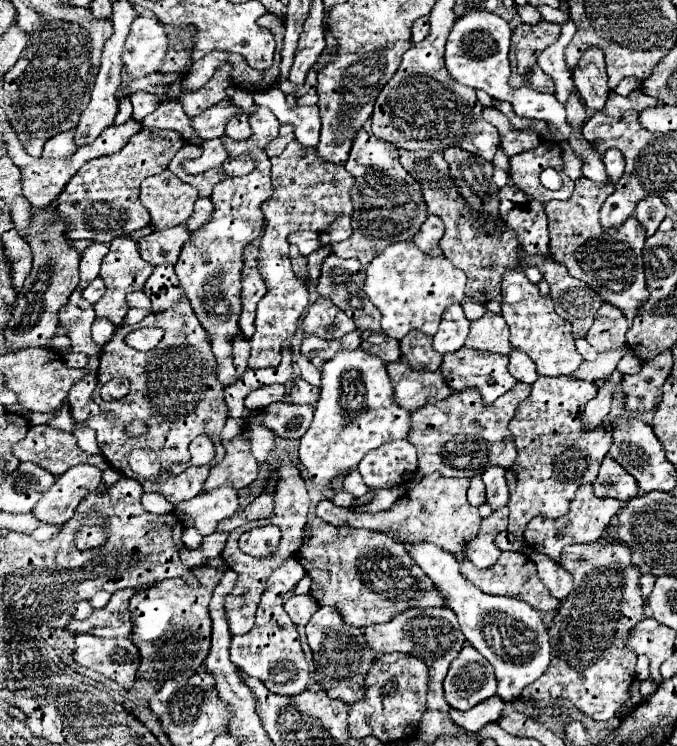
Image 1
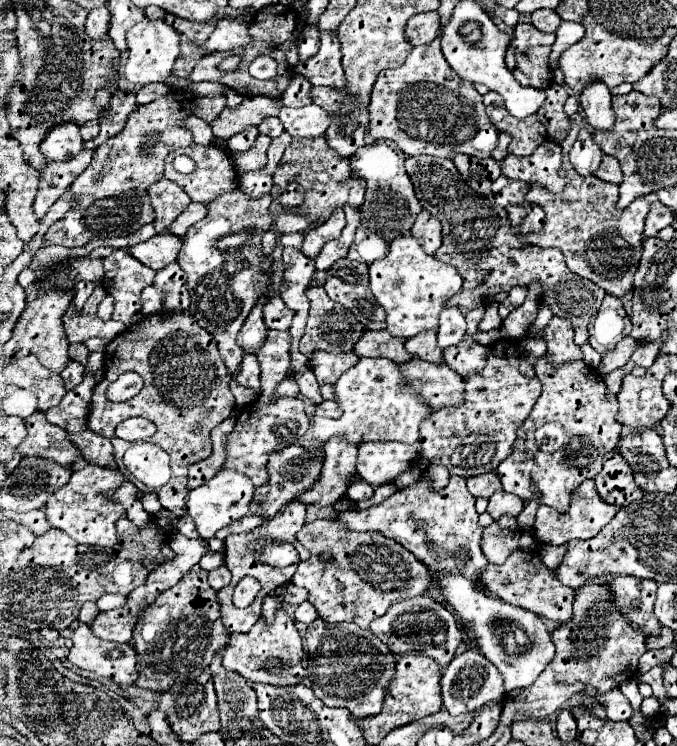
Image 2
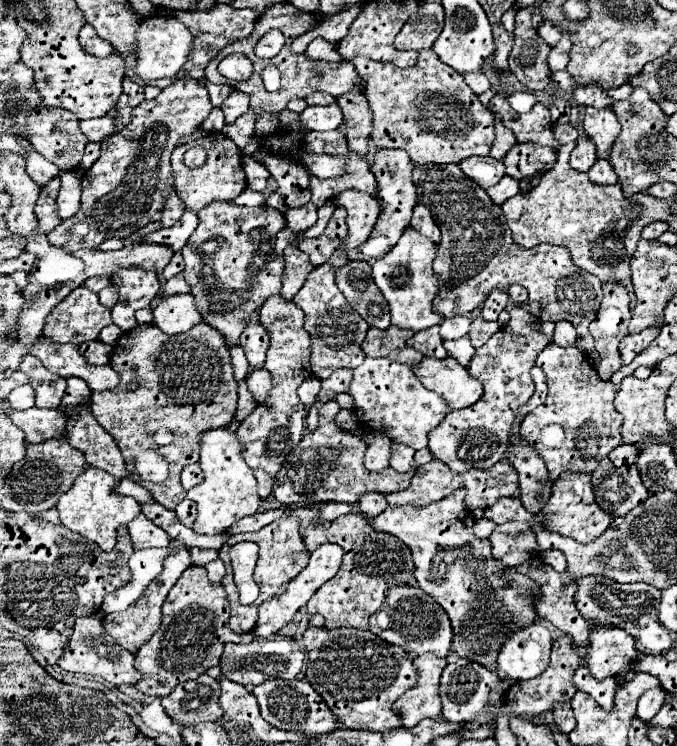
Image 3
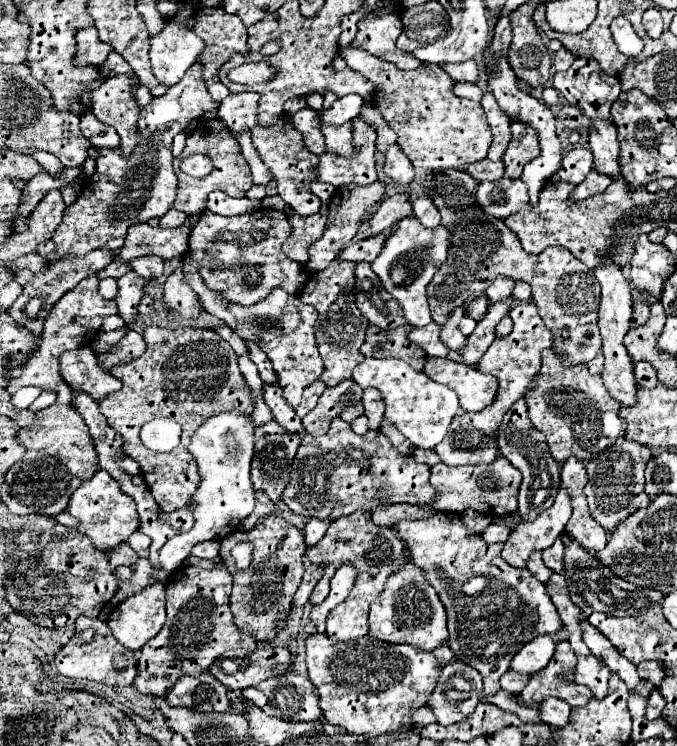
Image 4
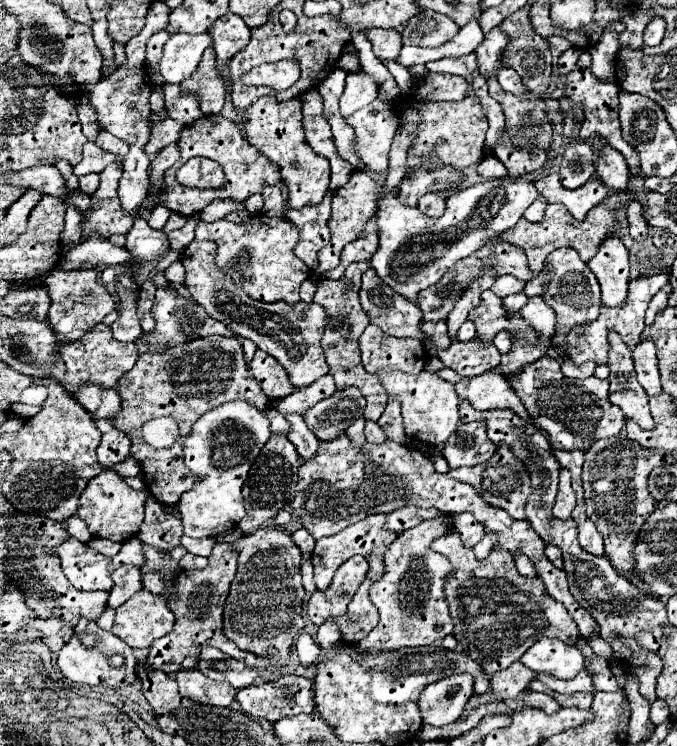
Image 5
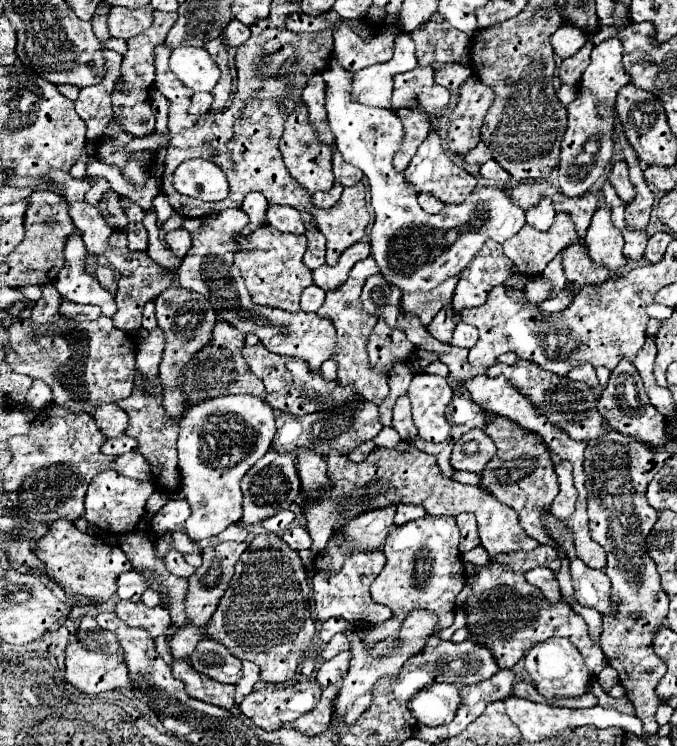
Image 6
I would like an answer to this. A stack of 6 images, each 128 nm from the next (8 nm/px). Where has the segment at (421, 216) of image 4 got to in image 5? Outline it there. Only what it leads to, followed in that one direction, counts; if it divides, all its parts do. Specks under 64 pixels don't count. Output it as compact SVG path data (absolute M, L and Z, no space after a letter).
M428 194L428 196L422 196L418 200L418 208L422 214L430 216L430 218L440 218L444 208L446 208L446 196L442 194Z

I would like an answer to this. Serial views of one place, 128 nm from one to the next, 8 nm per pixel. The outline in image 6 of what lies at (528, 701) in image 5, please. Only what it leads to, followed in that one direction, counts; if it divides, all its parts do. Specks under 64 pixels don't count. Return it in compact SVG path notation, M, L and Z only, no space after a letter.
M526 680L514 682L512 694L518 696L518 698L526 698L526 700L530 700L530 702L546 702L546 700L536 692L536 688L534 688L530 682L526 682Z

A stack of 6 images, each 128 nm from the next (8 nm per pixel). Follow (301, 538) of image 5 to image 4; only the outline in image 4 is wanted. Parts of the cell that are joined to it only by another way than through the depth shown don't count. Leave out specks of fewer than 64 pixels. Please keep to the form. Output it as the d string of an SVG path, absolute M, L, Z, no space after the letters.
M308 520L306 528L304 528L304 540L306 546L312 548L314 544L318 544L318 540L326 534L326 528L330 526L328 520Z

